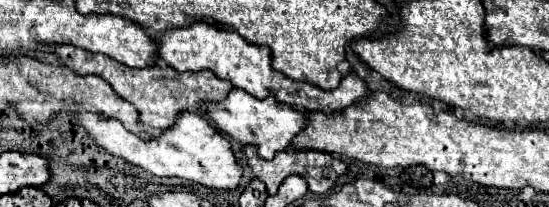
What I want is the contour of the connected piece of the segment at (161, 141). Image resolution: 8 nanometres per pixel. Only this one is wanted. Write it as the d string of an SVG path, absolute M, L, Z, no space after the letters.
M77 110L75 122L83 126L101 148L119 158L125 158L135 166L141 166L155 176L179 176L217 190L233 190L241 180L241 168L237 166L229 140L195 112L179 112L173 126L149 140L143 140L137 134L129 132L119 120L105 118L93 112Z

